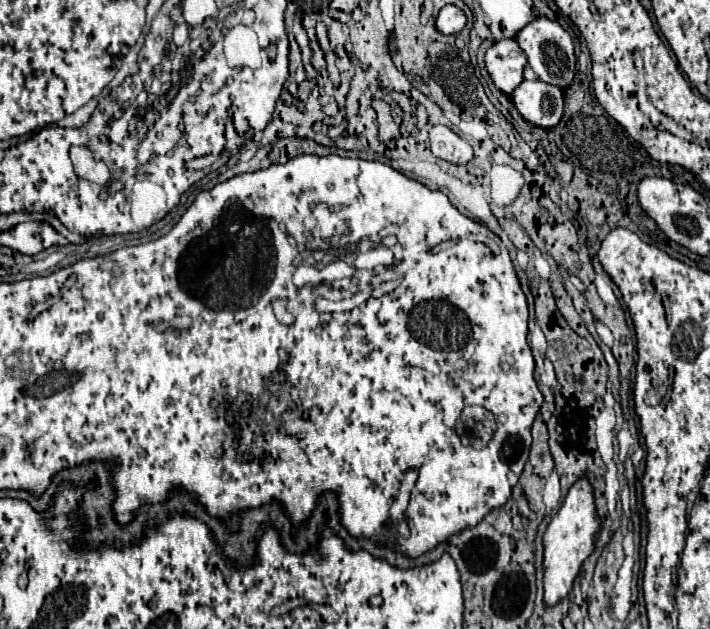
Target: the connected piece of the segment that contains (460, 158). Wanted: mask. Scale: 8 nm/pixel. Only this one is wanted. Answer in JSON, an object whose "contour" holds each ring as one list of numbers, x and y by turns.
{"contour":[[433,126,429,130,431,152,451,164,467,164,473,158,473,148,447,126]]}

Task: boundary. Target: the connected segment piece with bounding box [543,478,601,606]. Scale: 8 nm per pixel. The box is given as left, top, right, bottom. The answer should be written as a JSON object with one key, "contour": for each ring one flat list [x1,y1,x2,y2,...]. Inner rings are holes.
{"contour":[[581,478,571,486,559,512,553,516,553,520,549,522,545,536,543,536,543,546,545,546,545,560,543,560,543,566,545,566,545,604,547,606,555,606,559,600,563,600,569,594,573,580,579,576,583,560,593,552,593,544,595,544,595,536,597,536,599,528,601,528,601,520,599,520,597,510,595,510,591,484,587,482,587,478]]}

